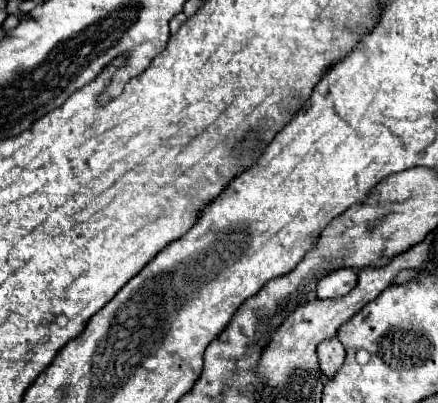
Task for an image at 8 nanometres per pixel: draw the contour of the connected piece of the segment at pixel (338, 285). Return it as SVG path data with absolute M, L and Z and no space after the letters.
M338 269L328 277L318 281L316 297L318 299L334 299L346 295L358 283L358 273L354 269Z

